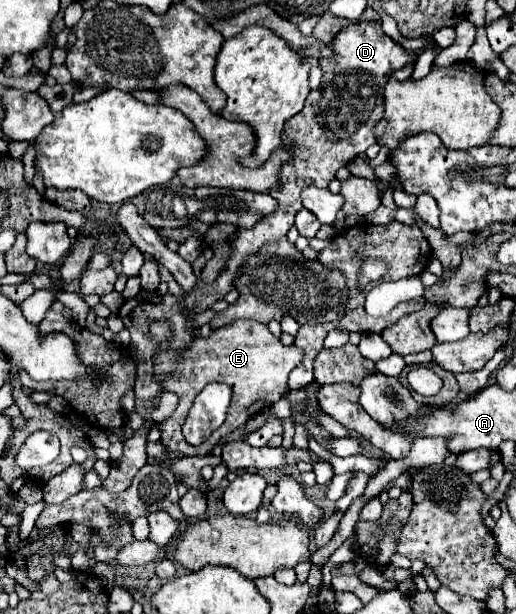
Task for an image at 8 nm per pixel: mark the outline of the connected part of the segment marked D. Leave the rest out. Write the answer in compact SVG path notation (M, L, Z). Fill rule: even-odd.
M370 20L354 22L342 28L334 36L332 48L336 54L328 60L320 60L320 68L324 72L320 88L310 92L304 108L294 118L286 120L284 126L284 134L288 136L284 144L290 144L292 140L296 144L296 154L288 164L282 166L282 190L270 192L278 200L278 212L274 212L274 216L266 216L262 224L256 224L250 230L240 230L238 240L232 244L238 252L244 246L246 254L256 254L268 242L284 238L294 226L294 212L302 208L300 192L306 186L328 186L342 166L364 154L368 146L376 142L372 136L372 126L384 114L384 86L390 74L414 62L424 50L432 50L434 44L428 42L422 50L408 52L384 34L378 20Z

